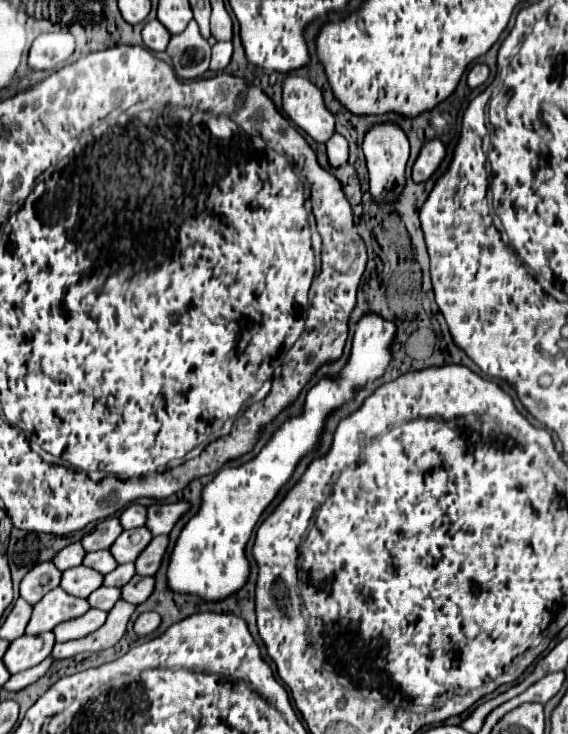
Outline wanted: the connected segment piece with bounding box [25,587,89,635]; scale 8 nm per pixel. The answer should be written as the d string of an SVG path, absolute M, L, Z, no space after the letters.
M55 587L49 591L39 603L33 605L31 621L27 623L25 633L27 635L39 635L43 631L51 631L55 625L81 617L89 609L89 603L85 599L73 597L65 593L61 587Z

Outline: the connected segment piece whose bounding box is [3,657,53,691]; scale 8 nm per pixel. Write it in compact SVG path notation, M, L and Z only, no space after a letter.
M47 657L41 665L31 667L27 671L19 673L19 675L11 675L11 679L3 685L3 689L7 689L7 691L21 691L23 687L27 687L27 685L35 683L39 677L43 677L47 673L47 669L49 669L51 663L53 663L53 657Z

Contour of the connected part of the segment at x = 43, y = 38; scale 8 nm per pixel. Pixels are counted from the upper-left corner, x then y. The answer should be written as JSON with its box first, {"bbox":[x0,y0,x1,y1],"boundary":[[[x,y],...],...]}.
{"bbox":[27,33,75,71],"boundary":[[[45,33],[39,35],[29,51],[27,65],[33,71],[49,71],[63,63],[75,49],[75,39],[71,33]]]}

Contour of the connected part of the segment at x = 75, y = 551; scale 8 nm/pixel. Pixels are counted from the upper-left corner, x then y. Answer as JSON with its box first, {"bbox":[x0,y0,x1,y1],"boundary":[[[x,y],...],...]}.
{"bbox":[51,543,85,571],"boundary":[[[71,543],[71,545],[67,545],[67,549],[61,549],[51,559],[51,563],[55,563],[55,567],[59,571],[65,571],[65,569],[71,569],[71,567],[81,565],[83,557],[85,557],[85,549],[81,547],[81,543]]]}

